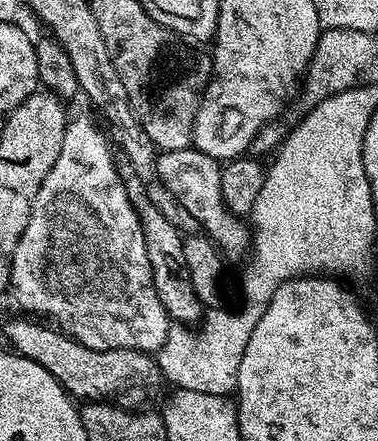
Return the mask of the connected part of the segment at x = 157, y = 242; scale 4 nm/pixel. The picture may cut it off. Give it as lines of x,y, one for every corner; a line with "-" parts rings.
119,154
115,156
115,169
125,186
125,194
129,194
129,202
133,202
133,210
141,222
141,230
145,234
145,250
149,253
149,266
153,274
153,286
157,290
157,298
161,298
161,306
165,306
168,316
180,325
195,326
203,320
205,306
197,298
197,290
193,290
191,271
185,266
184,234
169,224
153,202
149,200
147,184
133,168
129,158

